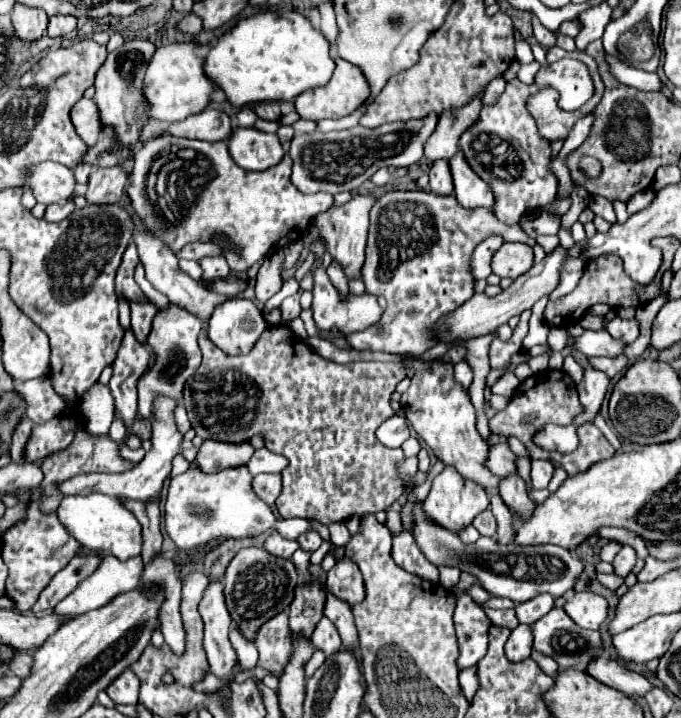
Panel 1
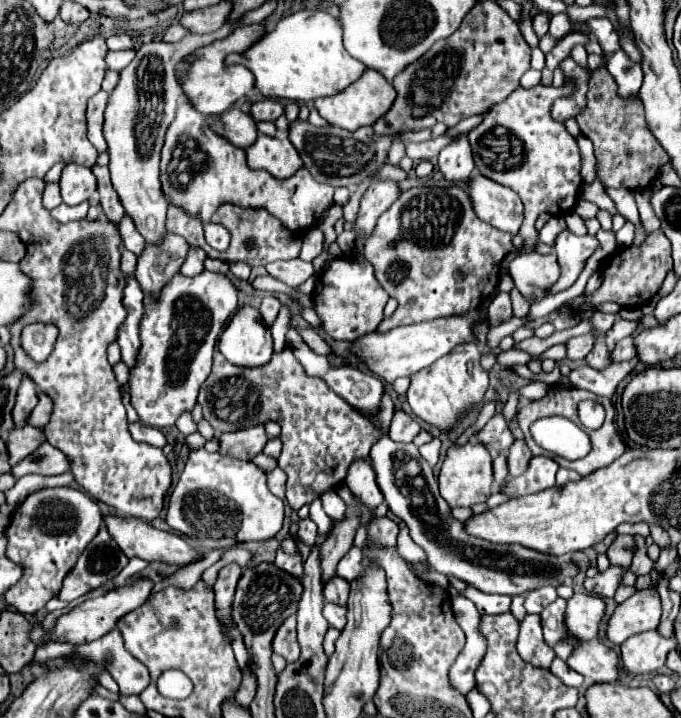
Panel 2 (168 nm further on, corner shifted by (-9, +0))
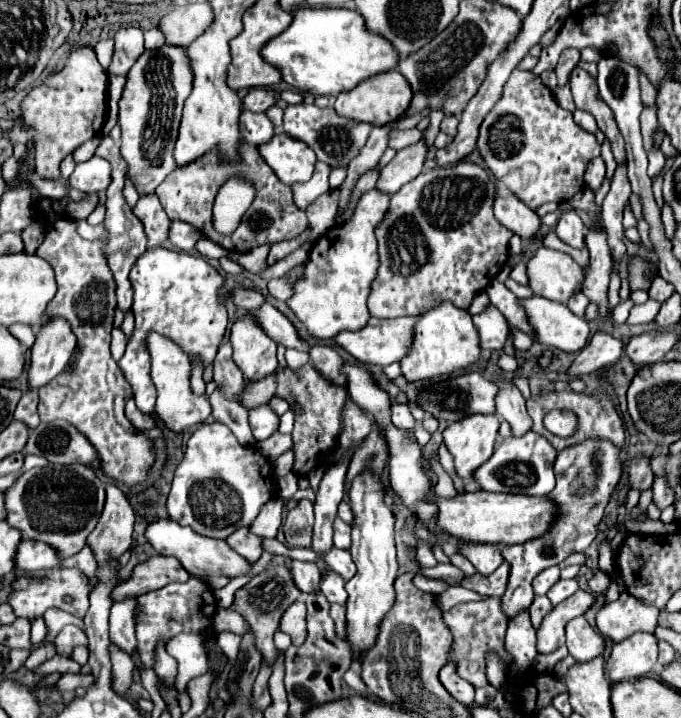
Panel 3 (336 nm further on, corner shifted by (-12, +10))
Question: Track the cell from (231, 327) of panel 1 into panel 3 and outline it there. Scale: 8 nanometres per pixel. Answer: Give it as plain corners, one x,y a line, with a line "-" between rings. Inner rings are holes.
250,313
234,323
230,343
234,347
234,361
246,379
260,381
278,369
276,345
264,337

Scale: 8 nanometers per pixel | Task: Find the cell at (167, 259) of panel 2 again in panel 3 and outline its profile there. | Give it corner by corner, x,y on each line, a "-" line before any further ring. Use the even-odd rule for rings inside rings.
142,195
134,205
134,213
140,217
140,221
144,221
144,229
148,229
148,247
160,247
168,239
170,219
158,201
158,195

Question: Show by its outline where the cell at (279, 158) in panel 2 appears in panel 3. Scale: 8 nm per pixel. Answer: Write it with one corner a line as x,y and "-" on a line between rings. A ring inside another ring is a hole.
276,135
268,145
260,145
260,155
272,165
274,173
284,181
286,185
294,183
306,183
316,165
316,153
302,141
296,141
288,135

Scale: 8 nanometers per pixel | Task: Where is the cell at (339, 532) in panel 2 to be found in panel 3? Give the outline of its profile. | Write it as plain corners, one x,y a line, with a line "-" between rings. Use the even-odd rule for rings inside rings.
376,425
372,427
372,431
368,433
368,437
358,445
354,457
352,457
352,465
348,469
348,483
352,481
352,477
360,475
360,471
364,471
364,467
370,467
374,473
382,473
388,461
388,445
386,439
382,437
382,433
376,429

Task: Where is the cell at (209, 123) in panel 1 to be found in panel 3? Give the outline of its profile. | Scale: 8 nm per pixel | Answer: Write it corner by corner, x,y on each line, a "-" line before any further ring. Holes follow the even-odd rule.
244,113
240,115
240,133
242,139
248,141
250,145
264,145
274,139
274,125
266,117
266,113

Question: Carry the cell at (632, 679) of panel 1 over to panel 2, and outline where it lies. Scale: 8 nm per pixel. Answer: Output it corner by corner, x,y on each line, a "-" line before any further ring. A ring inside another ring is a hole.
581,643
567,663
591,681
619,681
619,657
603,643

